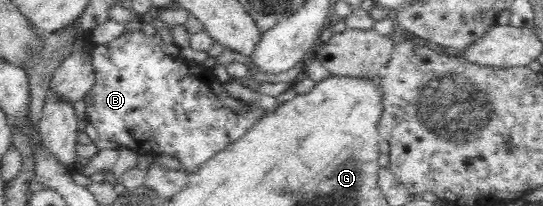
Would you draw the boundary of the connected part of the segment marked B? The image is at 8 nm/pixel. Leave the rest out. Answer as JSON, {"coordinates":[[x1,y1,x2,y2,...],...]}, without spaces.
{"coordinates":[[138,31,124,33,112,42,95,47,92,54,92,63,96,72,96,83,89,94,84,97,86,103,86,118,96,127,99,139,112,140,121,147,131,149,138,154,153,156,165,154,165,156,175,156,181,162,182,170,190,175,197,172,200,166,203,166,205,162,213,158,218,152,221,152,228,144,237,142,244,134,247,134,249,129,252,129,259,121,262,121,270,112,265,110,265,108,261,108,255,100,239,100,239,98,233,98,225,90,223,82,217,79,217,76,213,73,213,69,205,67,202,63,180,57,179,55,169,56,163,52,161,46,162,44,157,44,153,40,153,36,147,36,147,34]]}

